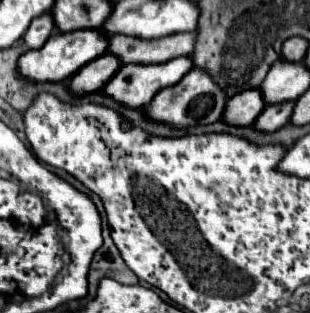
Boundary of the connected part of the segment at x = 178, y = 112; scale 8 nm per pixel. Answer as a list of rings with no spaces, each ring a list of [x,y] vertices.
[[[194,69],[194,71],[188,71],[188,75],[184,75],[182,81],[178,81],[176,85],[166,87],[160,93],[156,93],[156,97],[152,99],[152,103],[148,107],[148,113],[152,119],[170,123],[178,129],[208,125],[208,123],[214,123],[218,117],[222,117],[224,107],[226,107],[226,99],[228,99],[226,91],[212,81],[208,71]]]

